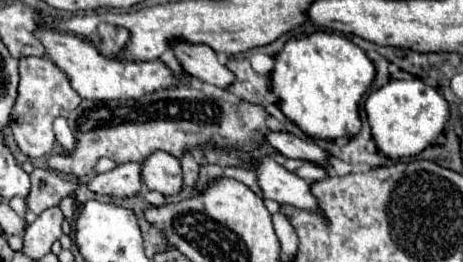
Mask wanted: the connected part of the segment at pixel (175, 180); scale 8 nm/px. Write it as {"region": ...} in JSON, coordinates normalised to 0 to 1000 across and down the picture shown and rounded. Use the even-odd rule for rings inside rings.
{"region":[[[330,580],[305,618],[305,687],[322,725],[339,725],[356,748],[382,740],[395,702],[387,611],[356,580]]]}

